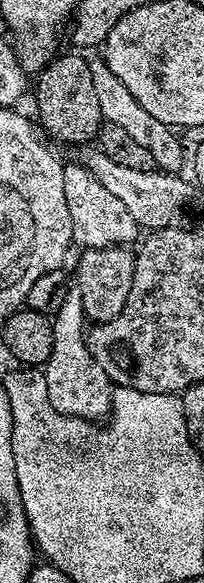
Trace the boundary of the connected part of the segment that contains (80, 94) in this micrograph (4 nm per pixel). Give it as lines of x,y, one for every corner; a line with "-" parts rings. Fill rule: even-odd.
72,53
72,54
76,54
76,55
66,55
63,57
63,55
60,58
57,58
52,64
49,64
48,67
46,67
44,69
44,71
42,71
39,74
38,79
40,79
40,84
37,85
35,84
34,87
34,93
35,93
35,89
36,89
36,111
38,114
40,114
40,121
38,120
39,126
41,128
43,128
43,130
45,131
48,130
50,134
53,135
54,138
57,139
58,142
60,143
88,143
93,140
95,140
97,138
97,136
99,136
100,134
100,125
101,123
105,122
104,117
102,115
102,110
101,110
101,106
98,105
98,96
97,96
97,90
94,89
94,84
91,81
91,69
89,67
89,60
87,58
83,59
82,56
83,54
80,53

